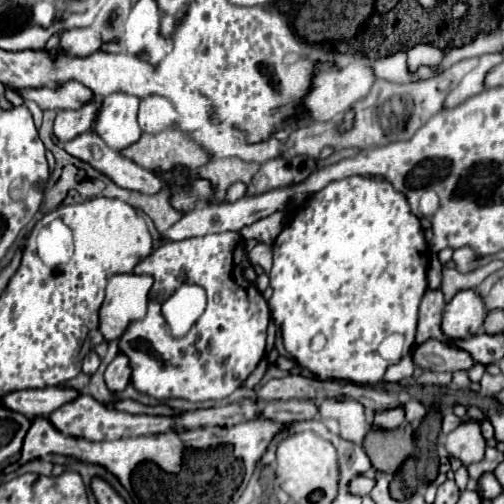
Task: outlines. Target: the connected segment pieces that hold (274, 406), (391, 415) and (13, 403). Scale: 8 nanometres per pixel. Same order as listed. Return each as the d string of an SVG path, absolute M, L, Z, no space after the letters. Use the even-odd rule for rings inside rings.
M275 400L267 402L261 410L261 416L271 418L275 422L291 424L299 420L309 420L317 416L317 406L311 400Z
M399 404L395 408L387 408L387 410L379 410L373 414L373 428L379 430L395 430L405 422L405 406Z
M53 386L47 390L21 390L21 392L9 392L3 396L3 406L21 414L33 416L49 416L53 410L61 408L67 402L73 402L79 396L75 388L63 388Z

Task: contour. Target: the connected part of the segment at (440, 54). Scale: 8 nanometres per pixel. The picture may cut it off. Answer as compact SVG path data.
M433 42L417 44L417 46L409 48L407 50L407 66L409 66L409 72L419 70L421 66L439 68L441 62L443 62L443 58L447 56L447 52L449 52L449 48L439 48Z

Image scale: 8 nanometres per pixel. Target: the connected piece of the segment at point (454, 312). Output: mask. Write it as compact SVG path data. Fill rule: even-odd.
M463 290L445 306L441 330L451 340L465 340L479 332L483 318L483 300L475 294L475 290Z

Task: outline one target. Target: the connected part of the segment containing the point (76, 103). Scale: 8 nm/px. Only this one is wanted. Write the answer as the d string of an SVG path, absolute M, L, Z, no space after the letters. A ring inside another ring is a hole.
M65 82L57 88L41 86L41 88L17 88L15 90L23 100L33 100L41 106L41 110L67 110L79 108L83 102L93 98L93 92L87 90L81 82Z

